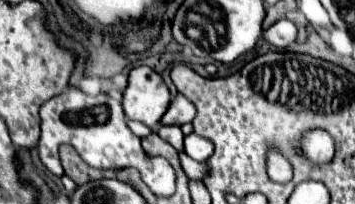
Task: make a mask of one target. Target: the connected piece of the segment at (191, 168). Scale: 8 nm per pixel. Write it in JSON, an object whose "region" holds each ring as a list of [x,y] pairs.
{"region":[[[183,151],[179,153],[179,161],[181,161],[183,171],[185,171],[191,179],[203,179],[203,175],[205,175],[205,171],[207,171],[205,163],[197,163],[197,161],[193,161],[193,159],[191,159],[189,155],[185,155]]]}

